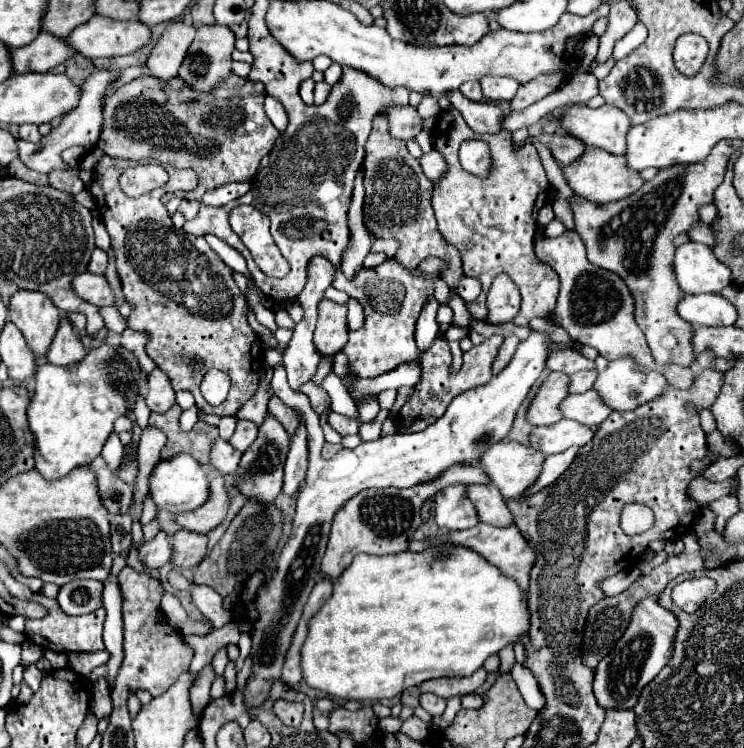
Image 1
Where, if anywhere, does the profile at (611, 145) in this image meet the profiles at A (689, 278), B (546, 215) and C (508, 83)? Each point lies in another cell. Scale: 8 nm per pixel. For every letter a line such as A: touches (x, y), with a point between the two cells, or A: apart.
A: apart
B: apart
C: apart

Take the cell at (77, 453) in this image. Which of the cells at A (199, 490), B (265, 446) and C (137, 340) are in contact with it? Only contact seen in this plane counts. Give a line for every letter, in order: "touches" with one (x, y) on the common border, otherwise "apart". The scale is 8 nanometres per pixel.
A: apart
B: apart
C: touches (133, 357)

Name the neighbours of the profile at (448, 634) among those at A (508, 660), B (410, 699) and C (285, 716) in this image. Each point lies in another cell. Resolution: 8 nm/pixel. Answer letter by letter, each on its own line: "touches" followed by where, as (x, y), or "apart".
A: touches (504, 647)
B: touches (408, 688)
C: apart

